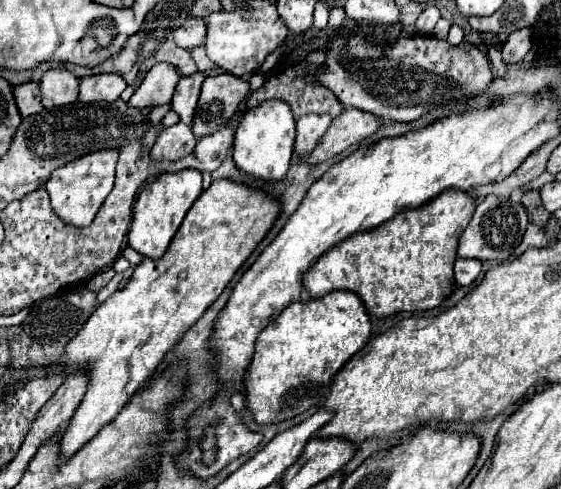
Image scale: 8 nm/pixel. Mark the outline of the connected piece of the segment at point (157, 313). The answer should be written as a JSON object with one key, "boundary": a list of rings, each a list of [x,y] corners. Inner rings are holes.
{"boundary":[[[214,180],[194,202],[194,208],[190,208],[166,254],[158,260],[144,258],[134,268],[128,284],[92,312],[76,338],[64,346],[60,358],[48,366],[66,374],[82,372],[88,378],[86,394],[60,436],[64,458],[70,458],[88,444],[148,382],[178,340],[222,294],[242,262],[266,236],[278,210],[280,204],[258,190],[232,180]]]}

